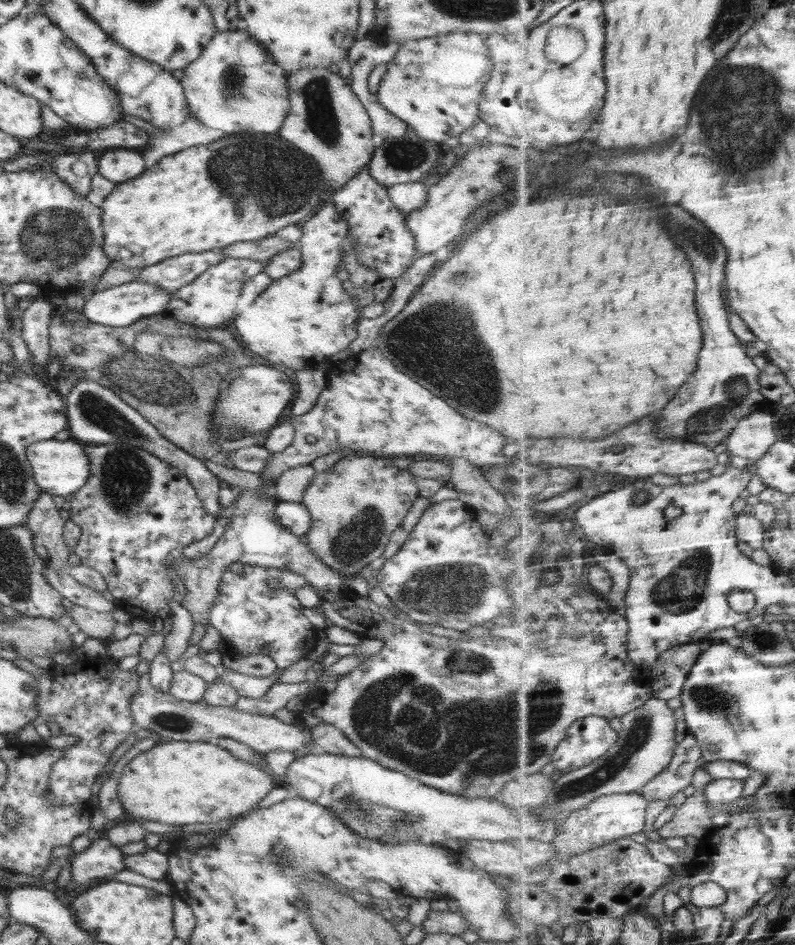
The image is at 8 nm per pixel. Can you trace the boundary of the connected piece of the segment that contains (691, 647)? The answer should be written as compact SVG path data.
M704 640L700 644L686 643L660 655L660 659L651 669L654 674L653 690L656 691L656 696L664 700L683 696L692 669L698 663L700 655L712 644L712 640Z

